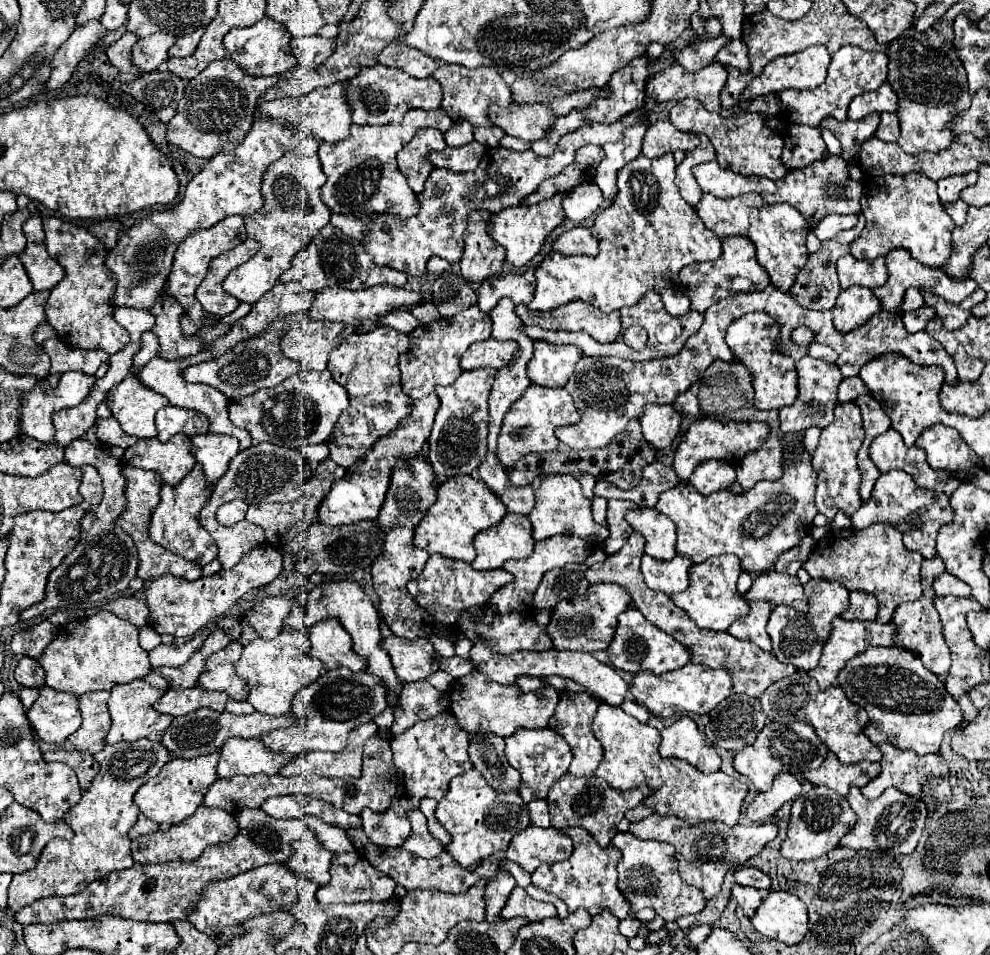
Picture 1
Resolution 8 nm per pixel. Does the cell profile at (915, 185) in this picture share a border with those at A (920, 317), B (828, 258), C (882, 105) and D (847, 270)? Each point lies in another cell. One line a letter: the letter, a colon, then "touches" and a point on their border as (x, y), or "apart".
A: apart
B: touches (860, 232)
C: apart
D: touches (864, 259)

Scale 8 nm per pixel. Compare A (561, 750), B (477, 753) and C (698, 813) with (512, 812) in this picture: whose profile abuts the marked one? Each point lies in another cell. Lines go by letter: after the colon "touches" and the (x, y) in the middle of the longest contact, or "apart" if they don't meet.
A: touches (520, 796)
B: touches (491, 783)
C: apart

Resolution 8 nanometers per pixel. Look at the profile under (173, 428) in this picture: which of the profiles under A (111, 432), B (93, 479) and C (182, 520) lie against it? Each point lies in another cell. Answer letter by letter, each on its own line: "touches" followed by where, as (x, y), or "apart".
A: apart
B: apart
C: apart

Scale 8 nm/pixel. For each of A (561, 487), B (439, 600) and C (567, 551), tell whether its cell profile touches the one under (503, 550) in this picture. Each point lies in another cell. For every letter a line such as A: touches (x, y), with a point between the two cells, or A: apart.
A: touches (532, 527)
B: touches (485, 569)
C: touches (521, 558)

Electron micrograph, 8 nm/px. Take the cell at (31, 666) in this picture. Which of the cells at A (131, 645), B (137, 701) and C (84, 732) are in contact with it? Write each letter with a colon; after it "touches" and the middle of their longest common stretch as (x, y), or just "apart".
A: touches (42, 669)
B: apart
C: apart

